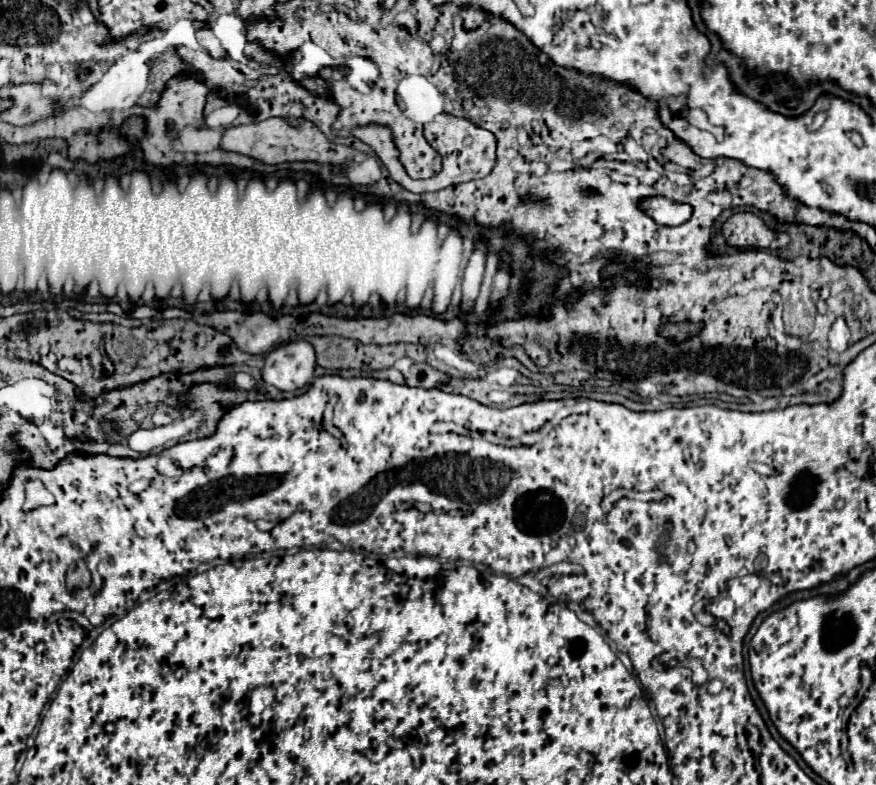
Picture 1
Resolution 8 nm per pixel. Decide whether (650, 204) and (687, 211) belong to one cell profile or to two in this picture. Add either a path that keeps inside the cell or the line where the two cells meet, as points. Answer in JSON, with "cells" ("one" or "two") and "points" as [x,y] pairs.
{"cells":"one","points":[[668,210]]}

